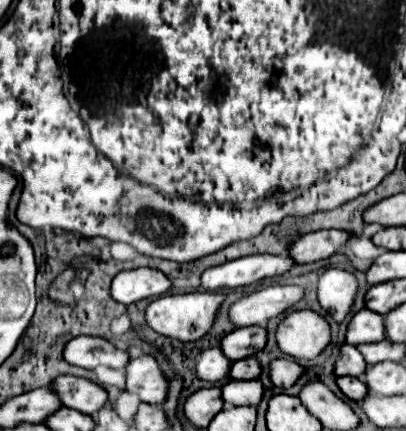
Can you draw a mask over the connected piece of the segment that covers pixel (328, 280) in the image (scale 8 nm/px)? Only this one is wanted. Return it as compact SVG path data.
M328 269L318 283L318 301L338 323L342 323L354 305L356 291L358 279L354 273L344 269Z

